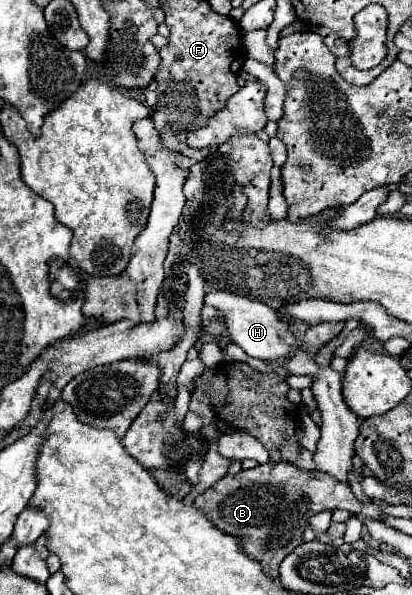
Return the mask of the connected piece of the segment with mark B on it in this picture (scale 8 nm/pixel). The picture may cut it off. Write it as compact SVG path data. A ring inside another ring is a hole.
M287 462L259 464L251 470L239 470L235 476L225 474L195 498L195 506L201 508L221 532L237 536L243 552L261 562L265 574L273 578L279 576L281 560L303 542L303 532L309 526L307 520L321 510L345 508L373 520L383 516L383 510L375 506L373 500L365 504L359 502L345 482L325 472L305 472Z

